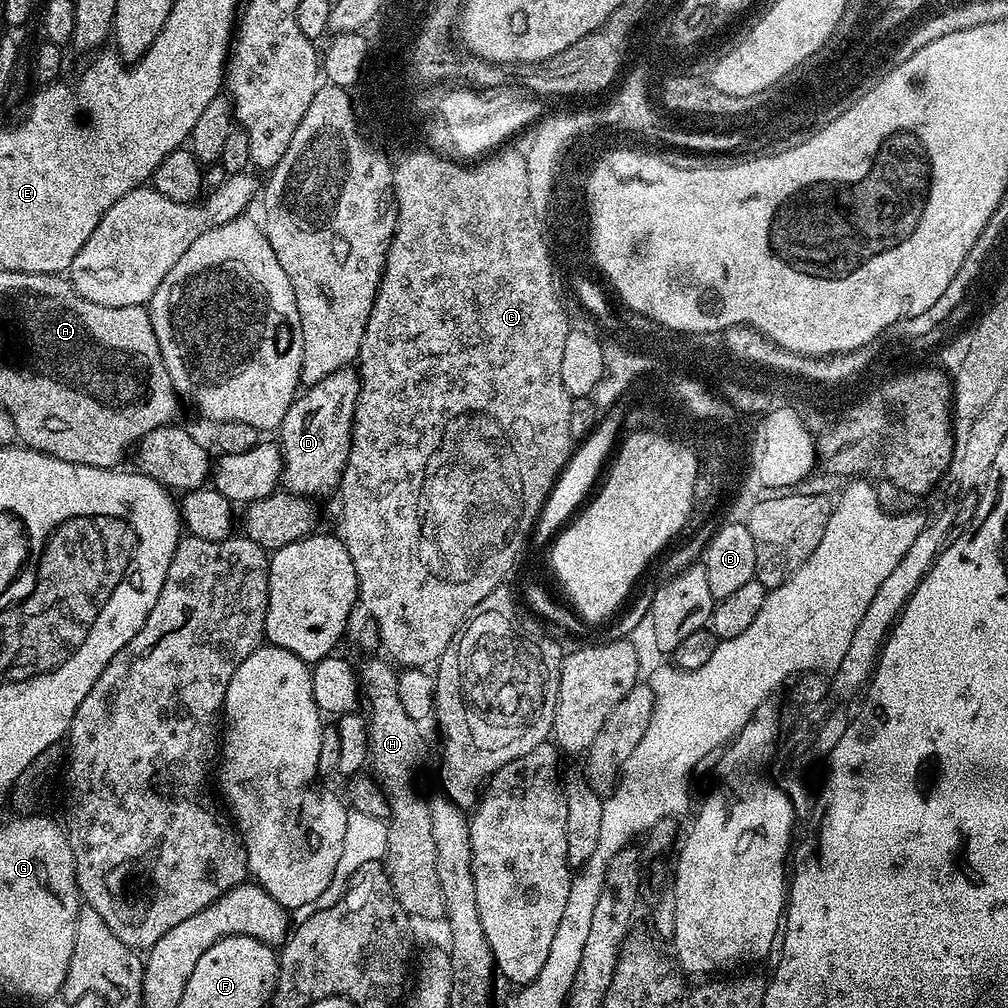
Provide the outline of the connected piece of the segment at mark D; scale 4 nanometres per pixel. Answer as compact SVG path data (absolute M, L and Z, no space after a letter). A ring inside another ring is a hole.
M349 366L340 368L322 382L307 385L293 400L278 429L278 443L284 456L282 484L288 492L317 498L339 489L352 445L352 419L359 393L359 371Z

